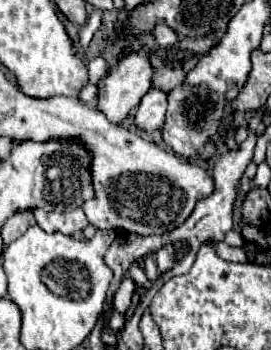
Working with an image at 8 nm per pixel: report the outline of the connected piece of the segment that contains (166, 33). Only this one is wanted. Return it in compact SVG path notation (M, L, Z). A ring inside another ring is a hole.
M155 26L155 30L153 30L153 36L155 36L155 40L159 42L159 46L171 46L171 44L175 44L177 42L177 34L175 32L171 32L171 28L167 28L167 26Z

